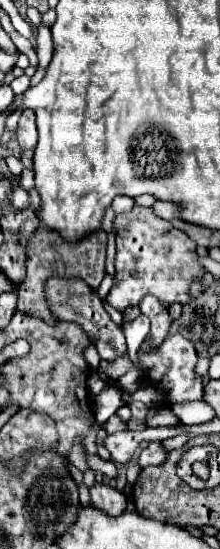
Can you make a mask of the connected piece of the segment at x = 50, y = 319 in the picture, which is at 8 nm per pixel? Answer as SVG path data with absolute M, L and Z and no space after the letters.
M40 224L34 232L34 254L26 254L26 280L22 282L18 290L18 310L26 312L38 320L44 320L46 324L58 324L58 316L50 310L44 286L50 276L56 278L80 278L84 280L92 290L96 290L104 278L104 258L106 258L106 232L94 230L86 234L86 238L78 242L66 242L54 228L48 228L46 224Z

